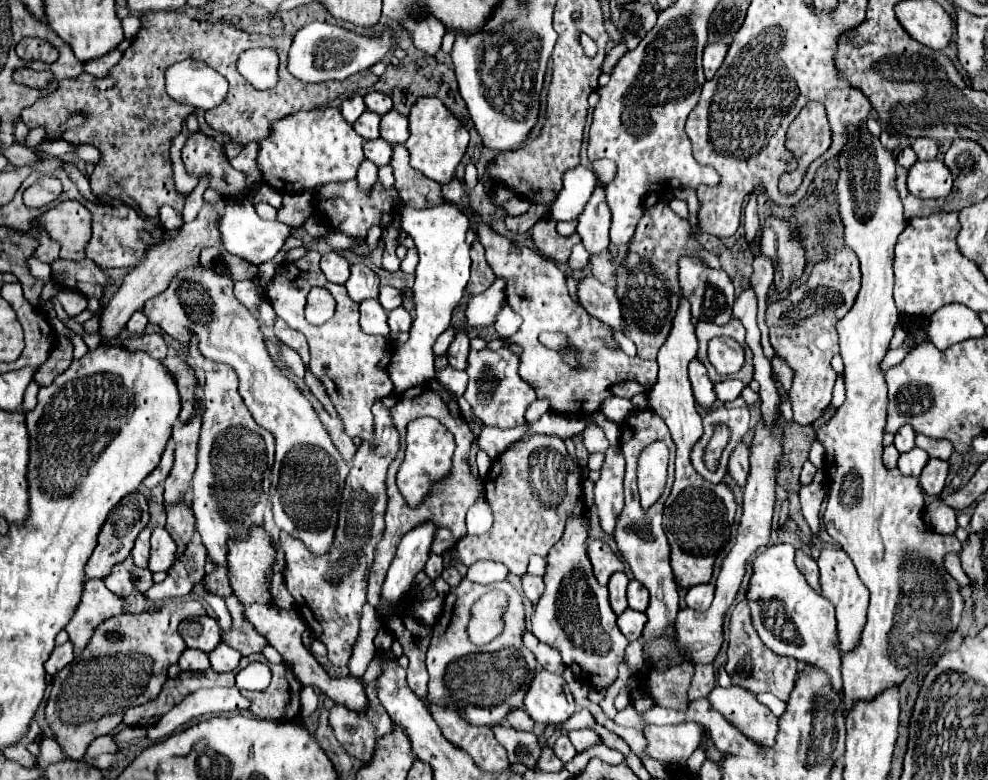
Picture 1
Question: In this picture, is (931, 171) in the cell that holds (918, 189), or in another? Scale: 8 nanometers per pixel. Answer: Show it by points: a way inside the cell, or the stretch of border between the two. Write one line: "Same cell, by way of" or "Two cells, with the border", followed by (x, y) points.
Same cell, by way of (929, 182)

